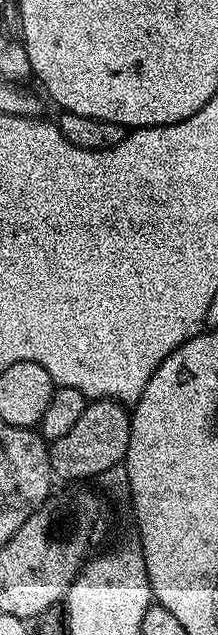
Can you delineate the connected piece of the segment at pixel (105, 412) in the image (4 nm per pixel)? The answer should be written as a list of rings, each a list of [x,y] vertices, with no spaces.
[[[94,400],[88,403],[86,410],[82,410],[82,418],[68,431],[65,436],[51,441],[48,445],[52,475],[60,480],[92,480],[103,477],[115,464],[124,463],[124,455],[130,446],[130,426],[132,418],[129,409],[116,400]]]

